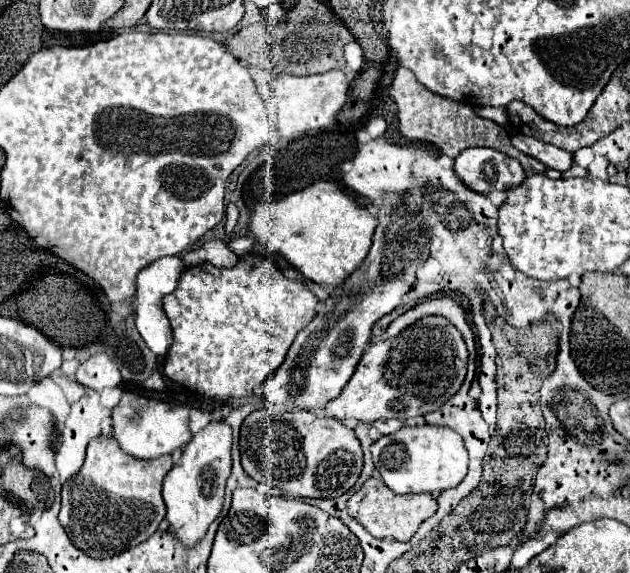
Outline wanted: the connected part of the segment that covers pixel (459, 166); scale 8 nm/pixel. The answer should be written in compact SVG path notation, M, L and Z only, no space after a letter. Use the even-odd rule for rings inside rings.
M464 149L454 159L454 171L466 187L476 193L490 191L506 191L508 187L516 187L524 181L526 173L516 159L512 165L508 157L496 149Z

